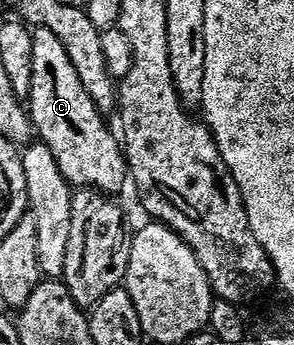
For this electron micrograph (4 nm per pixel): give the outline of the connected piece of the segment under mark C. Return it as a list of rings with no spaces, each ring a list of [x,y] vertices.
[[[35,28],[32,32],[32,83],[28,112],[35,134],[40,138],[41,144],[46,145],[48,151],[52,151],[56,167],[60,167],[60,175],[64,175],[71,187],[98,189],[101,193],[114,195],[122,184],[127,184],[126,154],[115,130],[113,133],[106,126],[107,118],[98,110],[88,91],[84,91],[84,83],[80,83],[80,75],[76,75],[76,67],[72,67],[72,59],[68,59],[64,43],[60,43],[60,39],[56,39],[56,35],[52,35],[52,31],[47,29]]]

